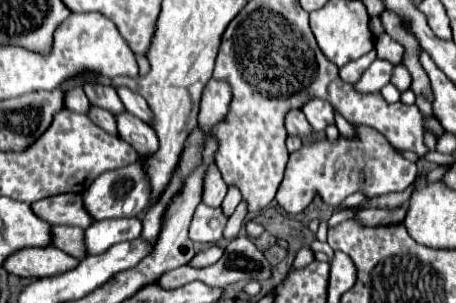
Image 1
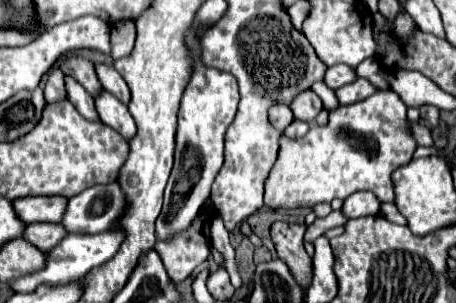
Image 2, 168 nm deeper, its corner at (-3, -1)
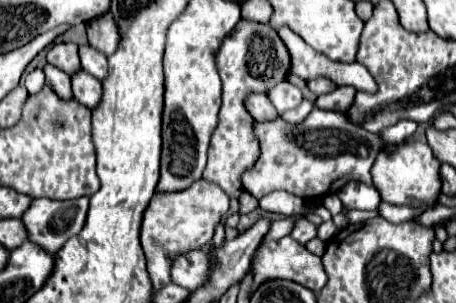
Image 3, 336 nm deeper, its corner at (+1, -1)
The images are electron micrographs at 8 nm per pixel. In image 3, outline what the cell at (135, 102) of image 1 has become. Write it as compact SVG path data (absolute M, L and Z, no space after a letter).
M79 46L79 58L81 58L81 68L93 74L95 78L103 80L107 74L107 56L93 46Z

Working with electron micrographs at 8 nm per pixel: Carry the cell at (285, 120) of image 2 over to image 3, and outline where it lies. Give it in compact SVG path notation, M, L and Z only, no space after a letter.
M251 92L245 98L245 108L259 122L267 122L267 120L273 120L277 116L277 110L269 102L269 98L265 94L259 94L259 92Z

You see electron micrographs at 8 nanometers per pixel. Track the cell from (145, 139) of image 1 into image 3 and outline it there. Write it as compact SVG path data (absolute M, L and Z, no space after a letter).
M77 70L71 76L71 88L73 96L77 96L77 102L85 104L87 108L95 108L101 100L101 82L95 76L89 76L85 70Z

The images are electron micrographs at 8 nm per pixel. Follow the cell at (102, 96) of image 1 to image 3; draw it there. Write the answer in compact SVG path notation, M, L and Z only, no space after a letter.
M63 42L63 44L53 44L47 52L47 62L61 68L67 74L73 74L79 68L79 54L77 54L77 44Z

